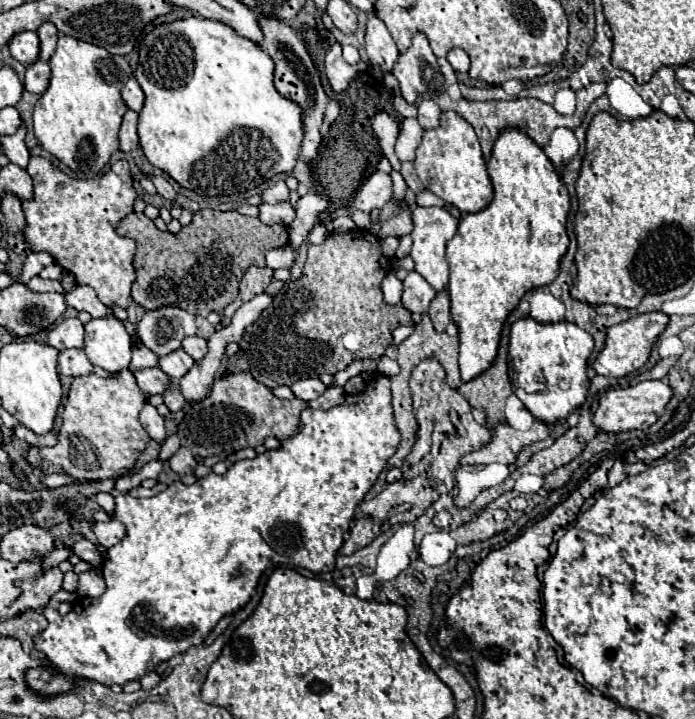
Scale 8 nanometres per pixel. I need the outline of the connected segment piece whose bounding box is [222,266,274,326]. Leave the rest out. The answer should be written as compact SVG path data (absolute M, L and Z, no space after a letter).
M250 266L250 268L246 270L244 278L240 280L240 294L238 294L238 298L236 298L230 306L226 306L224 312L222 312L222 316L224 316L224 318L222 318L222 326L228 326L232 314L234 314L244 302L248 302L248 300L252 300L256 294L264 292L266 286L270 284L272 276L274 276L274 270L272 270L272 268L266 268L266 266Z

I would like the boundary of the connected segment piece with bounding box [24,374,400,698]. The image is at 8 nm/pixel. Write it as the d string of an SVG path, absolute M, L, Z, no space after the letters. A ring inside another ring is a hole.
M378 374L362 394L346 396L342 404L330 410L306 408L300 416L300 432L282 440L280 450L268 450L254 460L240 460L224 476L210 472L192 486L174 482L152 498L116 496L112 518L126 526L126 534L106 552L102 564L106 592L94 600L74 602L66 616L60 616L50 606L42 608L48 626L36 636L34 646L46 654L48 664L24 672L28 688L48 698L70 692L74 680L80 678L104 686L124 686L130 680L140 680L174 654L200 646L220 618L236 612L252 598L260 576L268 568L288 566L290 560L290 564L314 574L332 572L336 552L344 542L356 506L376 484L388 458L400 444L390 402L390 380ZM52 674L72 684L52 684Z

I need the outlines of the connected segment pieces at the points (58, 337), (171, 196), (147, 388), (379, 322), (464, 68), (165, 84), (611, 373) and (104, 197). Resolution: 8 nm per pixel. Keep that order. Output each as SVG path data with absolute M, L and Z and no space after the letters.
M66 318L48 334L48 344L56 350L84 348L84 326L78 318Z
M152 176L152 182L154 182L154 186L156 186L156 190L158 190L158 194L160 194L162 198L166 198L166 200L170 200L170 202L176 200L176 190L170 186L168 180L164 180L162 176Z
M146 368L134 374L142 392L146 394L164 394L170 384L170 378L160 368Z
M350 230L350 232L346 232L346 234L342 234L342 232L330 234L322 244L318 244L318 246L312 244L312 246L308 248L308 260L306 260L306 266L304 266L304 274L302 274L298 280L286 282L284 288L274 296L272 306L270 306L268 310L264 310L262 316L258 318L258 322L254 322L254 324L248 328L248 332L244 334L244 338L242 338L242 342L240 342L242 348L230 358L228 372L244 372L244 370L246 370L246 372L250 372L258 382L266 384L268 388L276 388L276 386L282 386L282 384L292 386L292 382L298 382L298 380L302 380L302 378L318 378L318 376L324 374L324 372L336 374L336 372L344 370L344 368L346 368L352 360L356 360L356 358L372 358L372 360L378 360L378 358L384 354L384 350L386 350L388 344L392 342L392 330L398 328L398 326L402 326L402 324L410 324L410 312L408 312L402 304L390 306L390 304L386 304L384 298L382 298L382 288L380 288L380 284L382 284L384 276L390 272L390 260L382 256L382 252L380 252L380 240L378 240L372 232L368 232L368 230Z
M452 48L446 58L448 58L450 66L454 68L454 72L468 72L470 58L468 58L468 54L462 48Z
M190 16L190 18L184 18L184 20L176 20L172 24L162 24L162 26L154 28L142 40L140 62L138 62L138 68L136 68L136 80L138 80L140 88L146 94L146 102L144 102L144 108L140 110L140 120L138 120L138 136L140 136L140 146L144 150L144 156L152 166L164 170L182 188L192 190L192 192L202 194L202 196L232 196L232 194L254 190L256 186L260 186L262 182L274 178L276 174L294 170L298 154L300 154L302 138L304 138L302 110L300 110L298 104L284 98L274 88L274 82L272 82L274 80L274 62L272 62L272 58L260 46L250 42L248 38L242 38L242 36L234 34L234 30L230 26L226 26L222 22Z
M648 312L648 314L640 314L636 318L630 318L630 320L622 322L622 324L610 326L606 346L598 354L598 358L594 362L594 370L600 376L606 376L606 378L620 378L620 376L626 376L626 374L634 372L634 370L642 368L650 358L650 350L652 350L654 342L664 332L668 322L670 322L670 318L664 312Z
M32 156L28 164L28 174L32 176L34 182L34 200L22 202L22 210L26 214L26 240L34 252L46 250L54 256L54 260L66 270L76 276L78 284L92 286L98 294L98 298L106 304L118 304L122 308L128 308L130 304L130 288L132 282L136 280L132 258L134 258L134 240L122 238L116 234L118 222L132 212L132 204L138 198L136 190L132 186L132 176L126 160L116 160L112 168L96 178L86 178L86 180L76 180L66 176L62 170L54 168L46 158L42 156Z

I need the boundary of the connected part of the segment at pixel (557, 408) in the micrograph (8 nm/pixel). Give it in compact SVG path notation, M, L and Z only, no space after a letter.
M522 318L512 326L508 346L516 370L512 388L534 418L544 424L556 424L584 404L588 392L586 368L592 348L592 336L570 322L540 324L532 318Z

